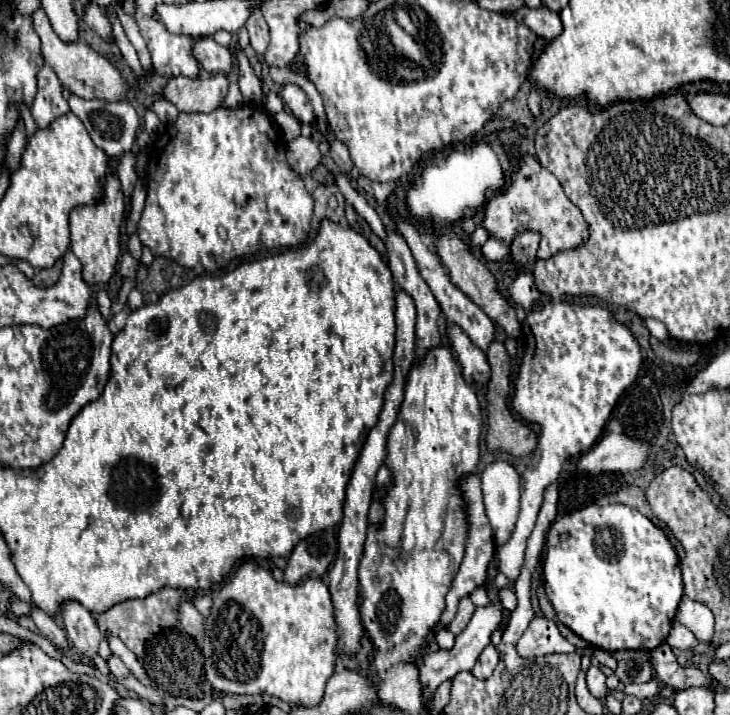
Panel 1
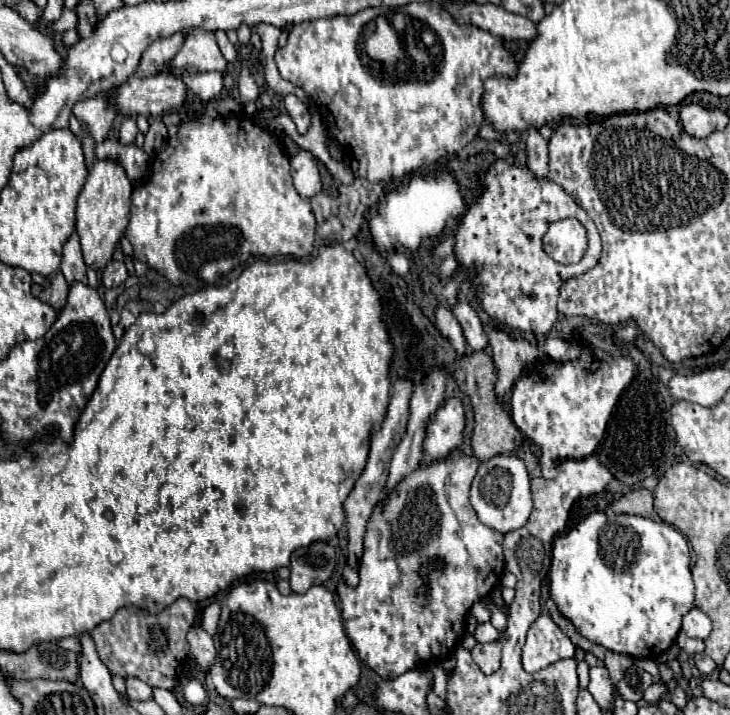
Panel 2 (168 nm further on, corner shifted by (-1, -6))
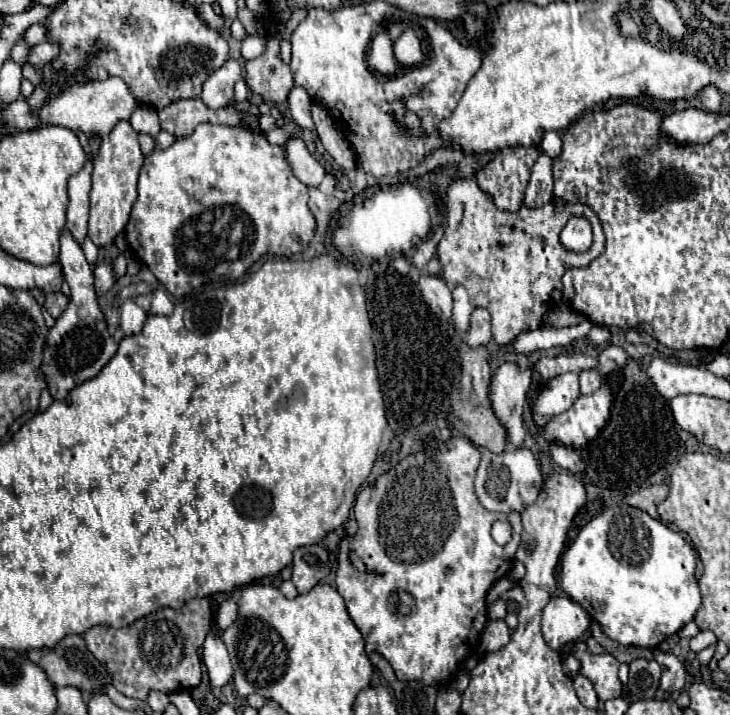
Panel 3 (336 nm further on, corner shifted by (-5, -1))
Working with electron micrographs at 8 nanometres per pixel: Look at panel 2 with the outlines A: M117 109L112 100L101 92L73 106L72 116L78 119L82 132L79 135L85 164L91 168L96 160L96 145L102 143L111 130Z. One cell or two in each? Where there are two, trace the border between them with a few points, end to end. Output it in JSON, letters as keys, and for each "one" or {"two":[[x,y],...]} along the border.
{"A":"one"}

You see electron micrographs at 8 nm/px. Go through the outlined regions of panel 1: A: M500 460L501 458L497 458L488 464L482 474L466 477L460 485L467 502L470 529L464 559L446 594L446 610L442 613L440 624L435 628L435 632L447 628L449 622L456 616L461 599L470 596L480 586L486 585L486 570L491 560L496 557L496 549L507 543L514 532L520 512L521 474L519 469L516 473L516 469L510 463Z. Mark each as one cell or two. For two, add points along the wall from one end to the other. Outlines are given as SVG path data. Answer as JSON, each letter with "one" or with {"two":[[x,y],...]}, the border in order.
{"A":{"two":[[479,474],[482,502],[496,548]]}}

